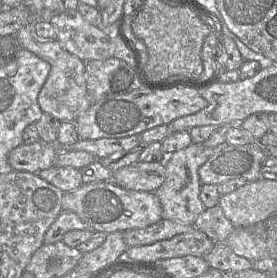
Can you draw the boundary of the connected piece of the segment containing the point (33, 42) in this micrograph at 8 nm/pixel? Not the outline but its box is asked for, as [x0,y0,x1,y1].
[16,22,92,121]

